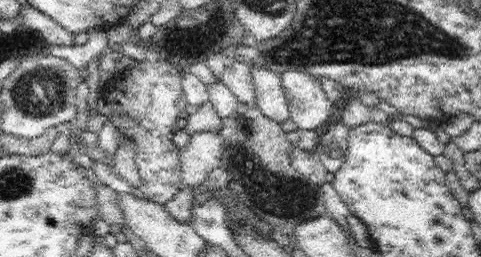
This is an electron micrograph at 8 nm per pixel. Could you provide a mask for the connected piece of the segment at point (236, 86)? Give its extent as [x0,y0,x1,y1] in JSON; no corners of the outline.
[221,61,256,106]

